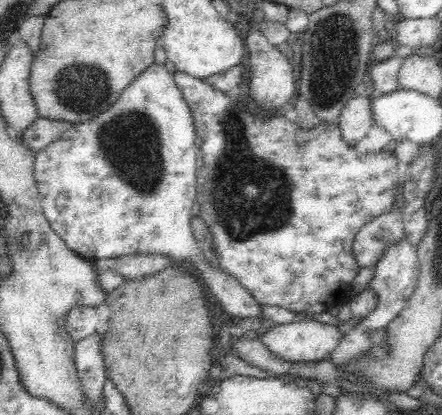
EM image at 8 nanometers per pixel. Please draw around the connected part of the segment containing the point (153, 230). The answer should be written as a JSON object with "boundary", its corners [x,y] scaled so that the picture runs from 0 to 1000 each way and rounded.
{"boundary":[[[355,152],[339,154],[324,178],[317,178],[303,190],[287,214],[271,229],[262,246],[247,255],[231,275],[222,275],[186,299],[165,299],[156,313],[149,313],[140,330],[118,349],[104,352],[79,369],[79,402],[77,424],[84,443],[86,463],[97,492],[97,513],[118,554],[149,586],[149,593],[172,610],[172,614],[199,624],[204,629],[226,627],[233,622],[267,622],[274,617],[294,617],[301,612],[353,612],[371,614],[389,631],[419,631],[421,646],[432,641],[437,646],[439,665],[452,672],[462,694],[480,704],[489,723],[507,740],[507,752],[516,752],[525,761],[527,773],[548,766],[575,766],[575,761],[595,761],[588,754],[586,728],[570,713],[554,689],[548,689],[534,670],[516,663],[502,651],[493,636],[480,631],[468,602],[439,573],[439,561],[432,542],[434,496],[443,487],[446,448],[443,448],[443,407],[446,407],[446,366],[448,354],[441,349],[446,342],[441,328],[441,304],[430,263],[407,214],[398,207],[391,181],[380,173],[371,157]]]}

